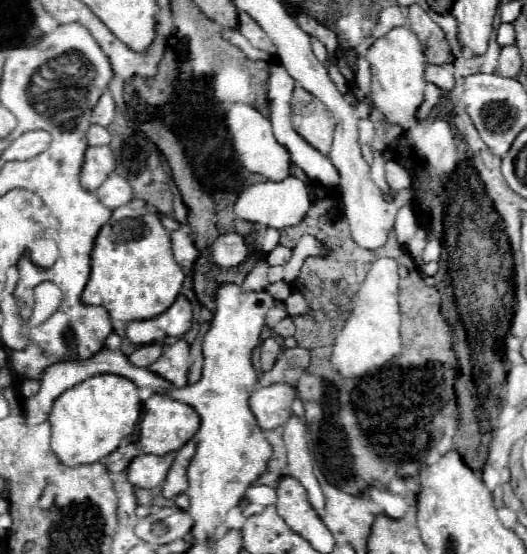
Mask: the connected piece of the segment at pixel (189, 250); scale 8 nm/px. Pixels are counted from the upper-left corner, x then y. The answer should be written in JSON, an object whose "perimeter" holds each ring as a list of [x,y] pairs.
{"perimeter":[[[177,229],[177,231],[171,233],[171,241],[173,241],[175,261],[177,261],[181,267],[189,269],[189,267],[195,263],[197,255],[199,255],[197,249],[195,249],[195,245],[193,245],[193,239],[189,237],[189,233],[187,233],[185,229]]]}

